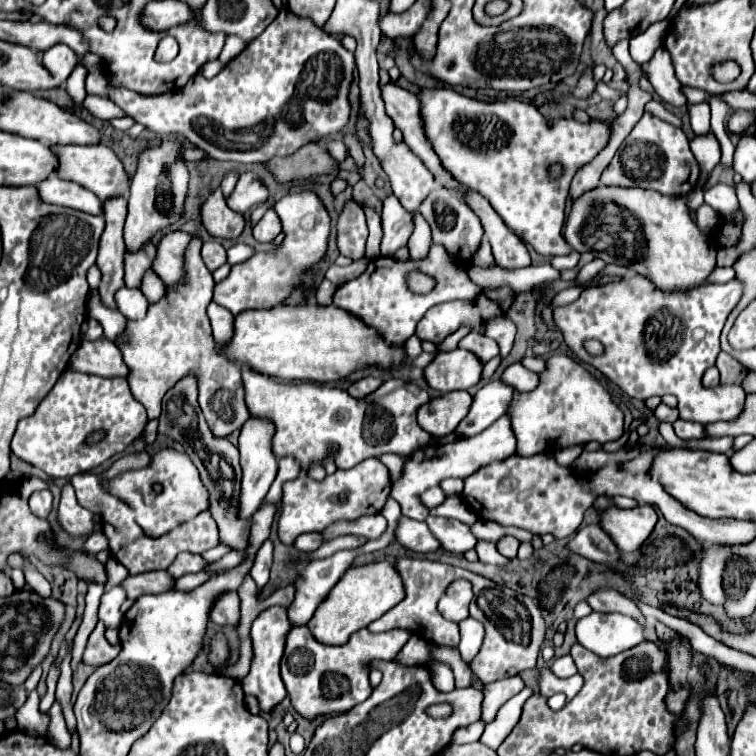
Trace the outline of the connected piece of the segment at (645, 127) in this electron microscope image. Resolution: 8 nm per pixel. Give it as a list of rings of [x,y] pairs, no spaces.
[[[645,112],[635,124],[627,140],[617,150],[611,164],[601,174],[601,186],[637,186],[651,188],[667,196],[683,196],[695,188],[699,180],[697,162],[689,150],[689,140],[681,128],[659,120],[655,114]]]

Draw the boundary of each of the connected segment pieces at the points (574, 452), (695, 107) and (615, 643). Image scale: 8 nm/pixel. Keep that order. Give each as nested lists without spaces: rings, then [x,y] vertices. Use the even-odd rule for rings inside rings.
[[[575,444],[575,446],[567,446],[567,448],[563,448],[563,450],[557,450],[555,452],[555,458],[557,458],[557,462],[559,464],[565,464],[565,466],[571,466],[579,456],[581,456],[581,452],[583,452],[583,444]]]
[[[699,102],[699,104],[687,104],[689,116],[691,116],[691,128],[695,134],[709,134],[709,104]]]
[[[591,612],[577,622],[577,640],[593,654],[609,658],[643,642],[645,630],[633,616]]]

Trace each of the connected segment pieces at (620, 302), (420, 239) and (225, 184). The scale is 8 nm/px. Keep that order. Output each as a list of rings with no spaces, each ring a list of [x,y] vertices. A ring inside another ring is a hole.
[[[635,274],[631,278],[621,278],[619,282],[611,282],[599,288],[585,288],[581,298],[569,306],[555,308],[553,318],[555,324],[565,334],[569,348],[587,364],[595,366],[605,378],[617,384],[625,394],[637,400],[645,400],[649,396],[663,396],[673,394],[677,396],[679,404],[679,418],[699,424],[711,422],[731,422],[735,420],[745,406],[745,392],[739,385],[725,385],[724,387],[703,388],[701,376],[703,372],[715,364],[717,354],[721,352],[719,334],[725,326],[729,312],[737,306],[743,296],[743,282],[731,280],[727,284],[707,284],[703,290],[695,290],[695,294],[663,294],[651,286],[651,280]],[[585,340],[599,340],[603,344],[601,356],[591,356],[583,342]]]
[[[415,214],[415,230],[411,234],[411,242],[409,242],[409,252],[411,252],[411,260],[423,260],[429,254],[433,240],[431,240],[431,228],[427,226],[425,218],[421,214]]]
[[[231,170],[231,172],[227,172],[227,174],[223,176],[221,188],[223,188],[223,194],[225,194],[225,196],[231,196],[231,192],[235,190],[235,184],[237,184],[237,180],[239,180],[239,174],[237,174],[235,170]]]

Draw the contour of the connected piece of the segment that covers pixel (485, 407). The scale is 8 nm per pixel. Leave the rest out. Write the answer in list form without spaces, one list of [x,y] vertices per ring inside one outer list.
[[[493,380],[485,384],[475,396],[471,410],[467,418],[457,426],[459,436],[473,436],[491,426],[499,416],[503,416],[509,410],[509,404],[513,400],[515,388],[505,384],[503,380]]]

